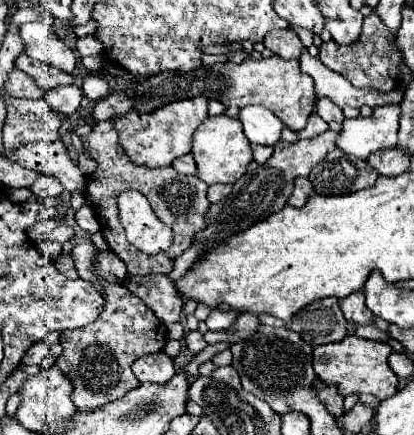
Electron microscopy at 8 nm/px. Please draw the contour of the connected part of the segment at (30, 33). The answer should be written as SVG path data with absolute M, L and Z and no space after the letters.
M22 23L20 37L24 41L24 53L42 61L46 65L54 65L66 73L76 69L74 51L56 35L54 27L44 23Z

